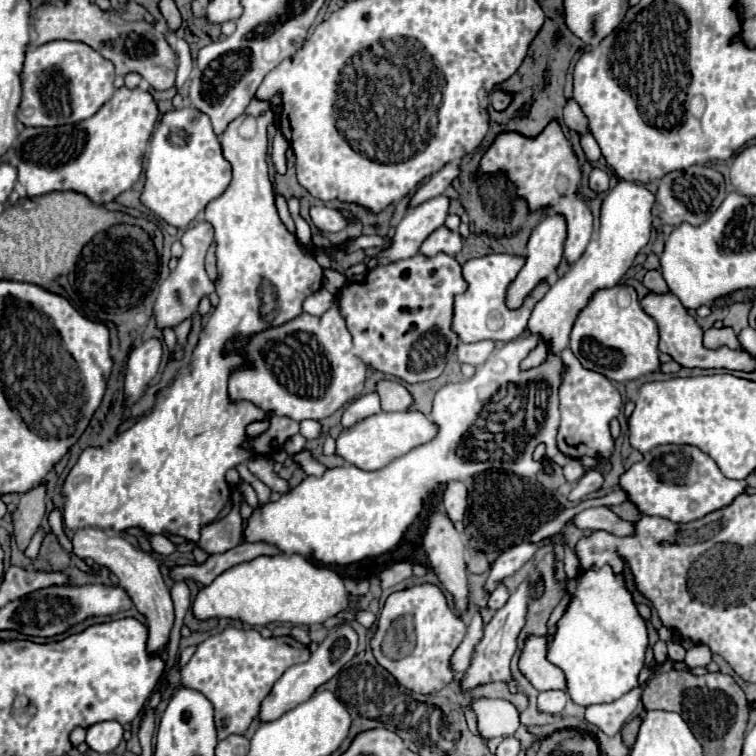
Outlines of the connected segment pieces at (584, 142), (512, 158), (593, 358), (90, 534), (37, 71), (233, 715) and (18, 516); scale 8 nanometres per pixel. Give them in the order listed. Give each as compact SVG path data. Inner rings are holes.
M579 135L579 137L581 137L581 147L583 147L587 159L589 159L589 161L597 161L597 159L601 157L601 151L599 151L595 139L589 137L589 135Z
M557 121L549 123L547 129L535 139L523 137L519 133L501 133L483 155L479 171L507 171L519 191L527 195L527 203L531 203L531 207L553 207L557 213L561 213L567 219L567 263L573 265L583 255L593 233L593 215L583 199L575 195L581 183L581 167Z
M615 285L611 289L597 291L591 297L591 303L579 313L571 331L569 347L575 351L583 367L599 371L611 381L631 381L661 367L657 343L657 325L641 309L635 289Z
M85 527L75 531L71 543L73 543L73 555L81 559L91 557L95 563L99 563L101 567L107 567L109 571L117 575L119 585L131 595L135 607L147 617L149 651L161 653L169 643L169 631L173 627L173 601L163 581L163 575L159 571L159 563L149 553L133 547L125 537L117 533L107 533L97 527Z
M51 41L35 51L29 49L17 119L27 127L57 127L89 119L113 97L113 79L113 63L81 41Z
M227 627L205 639L187 665L181 667L183 687L203 693L215 709L215 727L219 739L233 733L245 733L259 715L261 701L269 695L273 683L297 663L309 659L309 649L291 637L263 639L255 629Z
M37 485L19 499L17 509L13 511L13 535L21 551L27 549L31 537L41 525L43 515L45 515L45 485Z

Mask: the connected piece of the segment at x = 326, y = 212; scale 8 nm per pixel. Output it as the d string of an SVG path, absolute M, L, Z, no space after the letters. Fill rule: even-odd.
M311 207L309 209L311 221L319 231L341 231L347 227L347 219L337 211L329 207Z

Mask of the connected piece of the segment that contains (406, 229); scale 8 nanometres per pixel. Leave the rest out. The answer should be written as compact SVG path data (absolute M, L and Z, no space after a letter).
M439 195L433 199L423 201L421 205L413 207L399 223L395 229L393 243L381 251L377 259L369 261L369 267L377 267L379 263L389 263L389 261L399 261L399 259L409 259L419 253L421 243L445 223L449 209L449 197Z

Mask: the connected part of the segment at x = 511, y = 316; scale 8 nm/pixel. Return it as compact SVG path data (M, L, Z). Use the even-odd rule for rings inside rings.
M485 255L479 259L471 259L463 265L463 277L469 283L469 289L463 295L455 297L455 333L465 341L513 341L527 329L527 319L539 299L549 291L549 281L541 281L525 299L525 305L519 309L509 309L505 305L505 293L509 283L517 277L519 269L525 265L525 257L517 255Z

